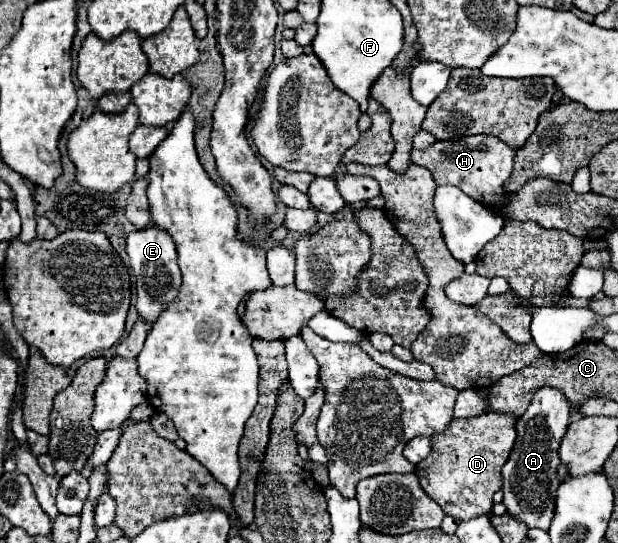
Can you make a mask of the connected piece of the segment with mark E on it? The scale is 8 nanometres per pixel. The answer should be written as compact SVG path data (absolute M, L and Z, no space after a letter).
M149 226L143 230L135 230L127 236L127 254L131 258L131 266L133 266L135 278L137 278L137 312L149 324L153 324L157 320L163 304L173 302L179 292L181 272L177 266L175 244L167 232L159 230L157 226Z

